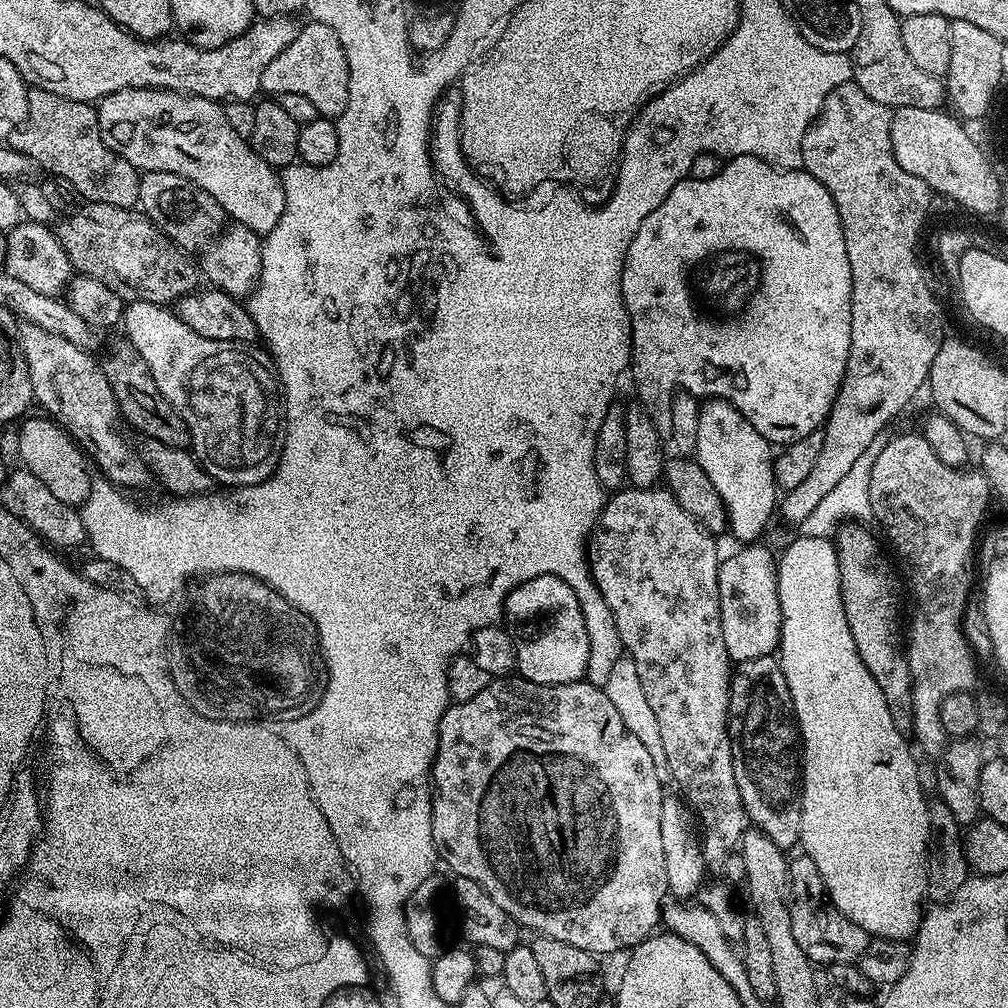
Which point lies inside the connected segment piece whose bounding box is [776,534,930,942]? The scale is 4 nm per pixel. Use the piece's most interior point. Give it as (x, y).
(863, 820)

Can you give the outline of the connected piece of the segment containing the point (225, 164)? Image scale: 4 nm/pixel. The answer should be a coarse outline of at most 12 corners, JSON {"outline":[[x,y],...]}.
{"outline":[[161,88],[102,97],[114,154],[194,182],[229,221],[282,218],[277,169],[217,101]]}

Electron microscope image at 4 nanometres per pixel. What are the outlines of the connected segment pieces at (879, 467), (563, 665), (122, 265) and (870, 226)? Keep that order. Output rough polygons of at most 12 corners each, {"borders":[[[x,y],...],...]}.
{"borders":[[[922,434],[879,445],[871,519],[901,556],[912,731],[975,689],[960,629],[990,489]],[[557,576],[504,600],[519,675],[585,679],[590,638]],[[85,203],[54,231],[121,300],[197,291],[189,253],[131,208]],[[837,83],[802,138],[850,258],[848,361],[796,526],[927,385],[946,338],[933,193]]]}

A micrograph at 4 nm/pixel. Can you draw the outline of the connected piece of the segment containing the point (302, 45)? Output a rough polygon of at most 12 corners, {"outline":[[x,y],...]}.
{"outline":[[305,23],[266,66],[260,92],[303,94],[341,116],[350,70],[338,34]]}

